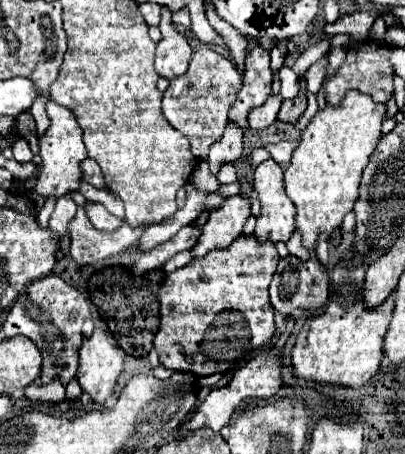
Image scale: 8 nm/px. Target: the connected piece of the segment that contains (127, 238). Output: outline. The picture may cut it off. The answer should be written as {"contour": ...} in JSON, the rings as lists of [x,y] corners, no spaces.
{"contour":[[[79,208],[77,216],[71,220],[69,254],[77,264],[93,264],[97,260],[103,260],[127,250],[143,236],[145,230],[147,226],[133,228],[127,222],[123,222],[123,226],[119,226],[113,232],[101,232],[91,226],[87,214],[83,212],[83,208]]]}

